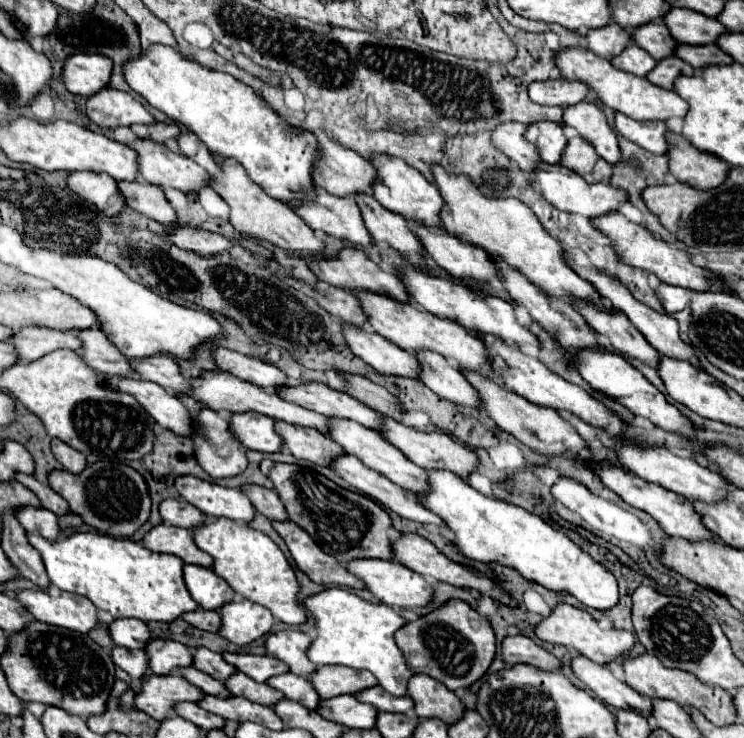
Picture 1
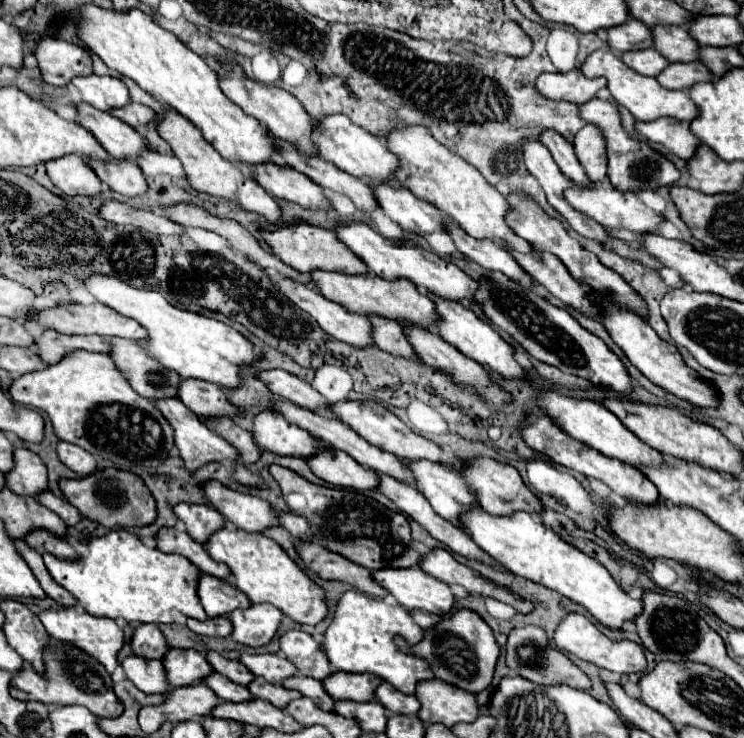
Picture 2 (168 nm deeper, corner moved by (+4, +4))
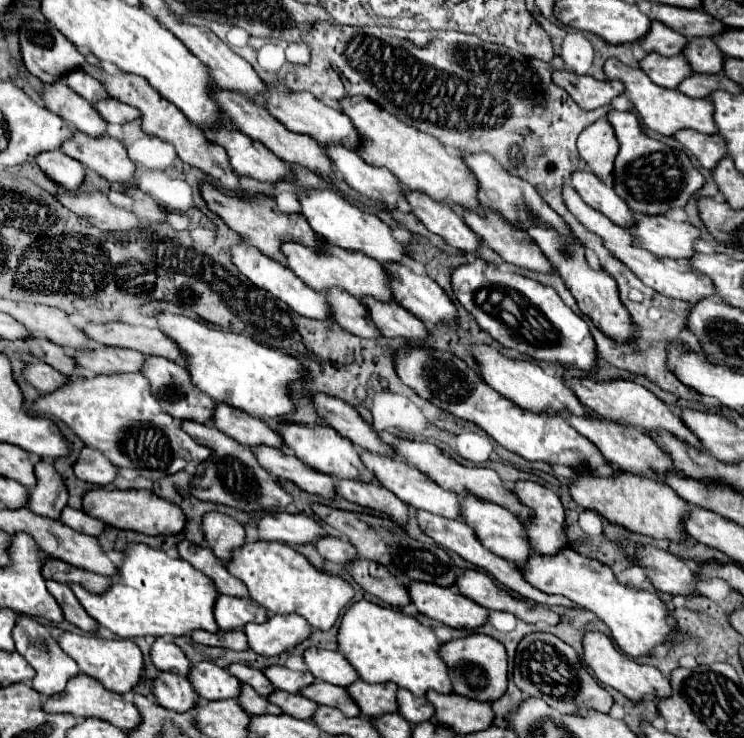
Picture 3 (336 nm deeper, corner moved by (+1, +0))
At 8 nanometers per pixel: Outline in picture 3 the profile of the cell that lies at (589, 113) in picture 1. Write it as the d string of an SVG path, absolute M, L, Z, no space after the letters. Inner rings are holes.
M609 110L609 114L605 116L613 130L615 130L615 136L619 140L619 154L615 158L615 170L613 170L613 176L615 176L615 192L619 198L623 198L627 202L627 206L631 210L635 210L637 214L663 214L667 212L669 208L683 208L687 204L687 200L695 194L695 190L699 190L703 186L703 176L693 168L689 168L689 158L683 150L679 148L669 148L667 144L663 142L657 142L649 136L645 136L641 132L641 124L637 120L637 116L633 112L619 112L619 110Z

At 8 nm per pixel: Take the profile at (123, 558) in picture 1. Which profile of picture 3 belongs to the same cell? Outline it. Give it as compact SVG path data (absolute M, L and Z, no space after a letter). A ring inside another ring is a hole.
M131 542L123 552L123 562L117 568L117 580L103 592L93 594L81 584L69 584L85 612L101 626L109 628L119 638L135 636L183 636L191 630L217 630L213 604L217 588L213 580L195 570L181 558L169 558L163 550L147 544Z

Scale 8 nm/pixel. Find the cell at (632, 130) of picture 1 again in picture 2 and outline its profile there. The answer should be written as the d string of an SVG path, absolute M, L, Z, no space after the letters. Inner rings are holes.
M658 118L654 122L636 122L636 130L650 142L658 142L668 146L676 156L690 160L690 154L702 144L690 132L688 122L680 122L674 118Z

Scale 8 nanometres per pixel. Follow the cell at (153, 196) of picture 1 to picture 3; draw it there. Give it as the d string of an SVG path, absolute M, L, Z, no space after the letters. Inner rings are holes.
M75 132L75 136L63 144L63 152L75 160L79 160L85 168L97 172L101 178L105 178L111 184L123 184L131 186L135 178L135 164L129 160L125 146L115 138L85 138L85 134Z

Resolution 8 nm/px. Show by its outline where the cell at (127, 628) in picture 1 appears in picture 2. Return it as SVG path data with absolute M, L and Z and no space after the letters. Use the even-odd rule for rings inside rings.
M140 624L132 636L132 650L136 656L142 658L162 660L166 656L166 650L170 650L170 646L164 634L158 630L158 626Z

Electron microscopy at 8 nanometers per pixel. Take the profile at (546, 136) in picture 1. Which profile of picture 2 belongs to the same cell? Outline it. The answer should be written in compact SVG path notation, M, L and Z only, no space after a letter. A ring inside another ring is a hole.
M546 130L542 134L542 144L550 150L554 162L558 164L558 168L578 186L592 186L590 178L586 178L586 172L582 170L572 144L568 144L560 134L556 134L554 130Z

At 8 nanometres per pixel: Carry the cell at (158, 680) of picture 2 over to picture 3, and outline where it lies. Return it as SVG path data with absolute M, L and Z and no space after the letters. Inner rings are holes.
M159 672L159 676L153 680L153 698L163 708L169 708L173 712L185 712L193 708L197 694L193 694L193 686L185 676Z

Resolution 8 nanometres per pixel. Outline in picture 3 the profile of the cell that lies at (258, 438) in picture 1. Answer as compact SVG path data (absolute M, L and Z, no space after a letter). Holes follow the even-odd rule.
M285 422L279 426L279 436L283 438L285 450L293 452L295 458L299 458L303 464L323 472L323 474L331 474L337 478L355 478L355 480L363 480L369 482L373 480L373 474L363 466L363 462L359 460L359 450L357 446L353 446L353 442L349 442L347 438L339 436L333 428L329 426L321 426L321 424L293 424L293 422Z

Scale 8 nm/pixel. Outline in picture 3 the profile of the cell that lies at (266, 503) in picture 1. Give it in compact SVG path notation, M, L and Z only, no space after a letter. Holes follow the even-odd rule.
M323 536L323 538L315 540L315 548L323 558L337 562L337 564L347 564L349 560L355 558L353 546L349 546L347 542L343 542L341 538L335 538L335 536Z

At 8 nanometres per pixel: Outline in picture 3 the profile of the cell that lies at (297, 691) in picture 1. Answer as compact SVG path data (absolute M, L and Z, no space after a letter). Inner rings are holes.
M315 680L311 686L305 686L299 690L301 696L317 702L317 704L325 704L325 706L337 706L345 716L359 716L359 708L357 704L349 698L345 688L327 684L327 682L319 682Z

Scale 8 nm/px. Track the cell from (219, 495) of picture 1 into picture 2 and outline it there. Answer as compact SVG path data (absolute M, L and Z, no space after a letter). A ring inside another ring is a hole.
M220 482L204 484L204 492L210 500L210 506L246 532L264 532L280 524L276 510L258 496L234 492Z

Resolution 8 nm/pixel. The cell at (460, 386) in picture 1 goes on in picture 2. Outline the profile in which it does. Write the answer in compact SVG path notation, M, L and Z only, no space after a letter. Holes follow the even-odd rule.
M368 318L368 320L372 326L370 336L374 338L374 344L380 350L390 352L394 356L402 356L402 358L418 358L418 354L406 342L402 334L402 326L398 322L390 322L388 318Z

